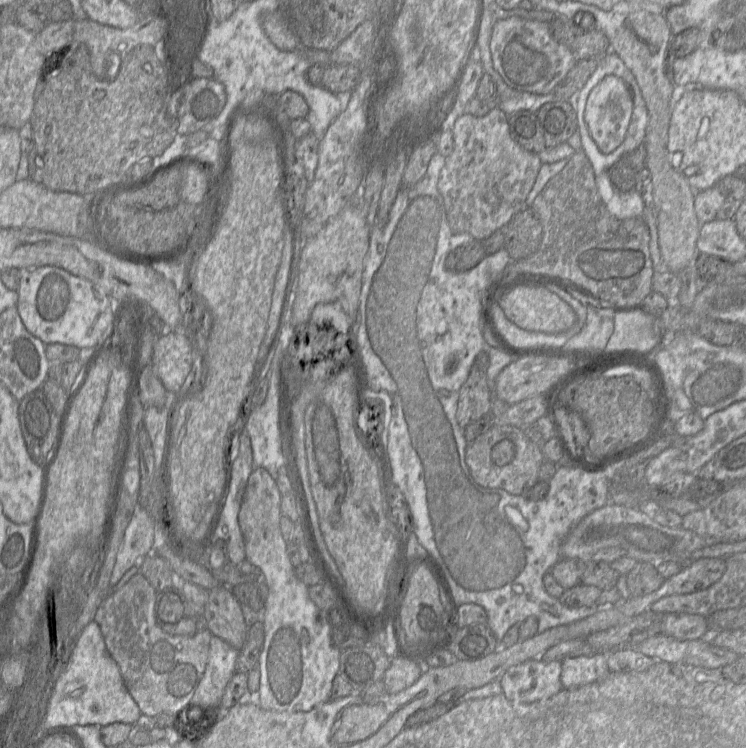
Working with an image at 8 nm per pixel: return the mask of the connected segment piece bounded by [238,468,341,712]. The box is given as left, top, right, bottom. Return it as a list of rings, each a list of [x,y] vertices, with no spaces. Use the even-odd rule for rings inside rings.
[[[255,468],[250,474],[243,501],[238,514],[239,526],[244,538],[246,560],[259,568],[265,576],[268,596],[262,612],[264,623],[264,643],[258,660],[260,672],[259,689],[249,694],[245,701],[258,704],[266,711],[307,712],[329,701],[332,683],[338,674],[340,649],[331,639],[332,625],[325,618],[325,613],[318,609],[310,599],[307,587],[295,574],[286,551],[287,542],[280,528],[282,494],[276,480],[264,468]]]

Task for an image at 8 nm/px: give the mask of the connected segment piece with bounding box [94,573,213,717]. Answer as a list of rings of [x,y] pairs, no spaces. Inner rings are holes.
[[[137,573],[119,590],[112,592],[98,607],[94,621],[100,626],[106,648],[119,666],[124,683],[141,714],[187,714],[193,694],[206,668],[212,633],[200,628],[192,636],[170,635],[159,625],[155,612],[157,592],[149,581]]]

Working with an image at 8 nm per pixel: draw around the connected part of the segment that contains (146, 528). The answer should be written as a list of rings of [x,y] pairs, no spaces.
[[[138,502],[116,556],[110,577],[111,587],[115,586],[126,571],[137,566],[141,559],[152,552],[155,527],[154,518]]]

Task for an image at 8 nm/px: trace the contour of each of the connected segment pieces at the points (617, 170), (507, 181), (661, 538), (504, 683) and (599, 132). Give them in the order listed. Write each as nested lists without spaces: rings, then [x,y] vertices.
[[[642,143],[628,152],[609,168],[609,179],[620,192],[635,190],[637,175],[646,167],[646,148]]]
[[[499,107],[492,108],[483,117],[461,115],[453,126],[453,140],[453,152],[446,158],[437,188],[443,197],[451,228],[483,241],[496,230],[507,226],[516,214],[526,208],[527,196],[535,184],[542,162],[538,154],[528,152],[512,139],[508,116]]]
[[[607,503],[605,506],[598,508],[596,510],[594,510],[593,512],[591,512],[590,514],[588,514],[587,516],[585,516],[568,534],[568,536],[566,537],[566,539],[564,540],[564,542],[562,543],[561,546],[561,558],[565,558],[565,559],[580,559],[583,560],[585,562],[587,562],[588,560],[592,560],[592,556],[600,549],[602,548],[606,548],[606,547],[619,547],[622,548],[626,555],[634,558],[635,560],[637,560],[638,562],[648,562],[651,563],[655,566],[663,563],[663,562],[667,562],[667,561],[675,561],[676,563],[679,563],[680,561],[683,561],[685,559],[688,559],[691,557],[691,554],[699,549],[702,549],[704,547],[710,546],[710,545],[714,545],[717,543],[730,543],[730,542],[720,542],[718,541],[716,538],[712,538],[712,537],[702,537],[690,530],[684,529],[682,527],[667,527],[667,526],[663,526],[659,523],[657,523],[651,516],[643,513],[642,511],[640,511],[638,508],[633,507],[633,506],[623,506],[623,505],[616,505],[614,503]]]
[[[530,659],[510,667],[499,678],[501,695],[513,703],[531,704],[561,691],[560,661]]]
[[[609,75],[592,89],[588,96],[584,119],[592,139],[602,153],[611,153],[623,142],[632,112],[633,97],[622,79]]]

